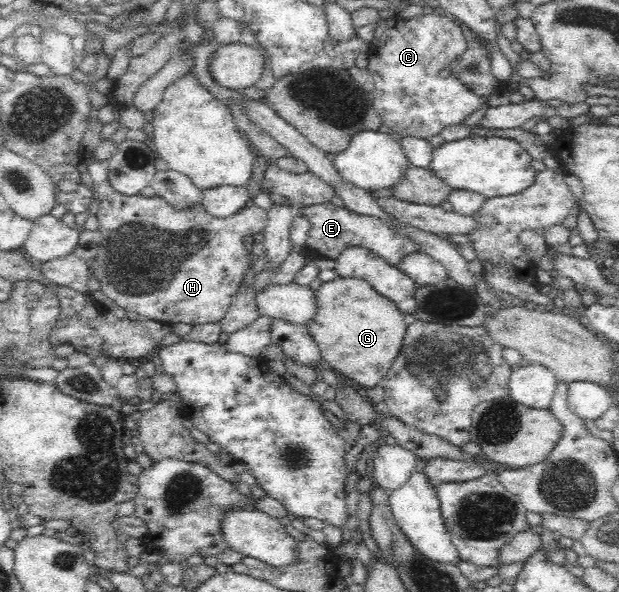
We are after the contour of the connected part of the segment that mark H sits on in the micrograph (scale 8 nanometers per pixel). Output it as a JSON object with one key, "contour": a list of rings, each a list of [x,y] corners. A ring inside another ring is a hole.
{"contour":[[[117,191],[103,198],[95,216],[103,241],[97,256],[90,261],[90,267],[92,277],[101,284],[102,293],[126,312],[168,325],[185,323],[196,326],[222,322],[232,301],[238,297],[238,291],[244,287],[244,277],[256,258],[251,248],[244,245],[244,237],[263,233],[267,224],[267,211],[252,203],[232,217],[216,219],[200,201],[178,209],[160,196],[129,196]]]}

